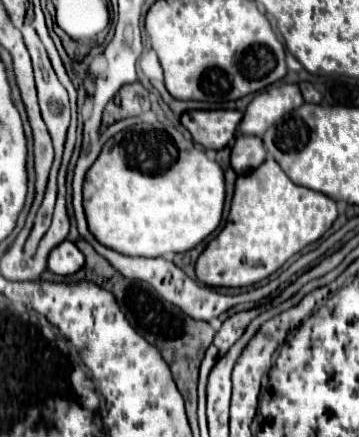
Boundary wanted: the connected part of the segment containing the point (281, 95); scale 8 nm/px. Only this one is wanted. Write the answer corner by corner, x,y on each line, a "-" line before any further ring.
297,84
272,85
248,103
238,129
244,135
262,137
264,129
268,129
272,121
278,121
284,113
300,107
302,103
304,99
300,97

